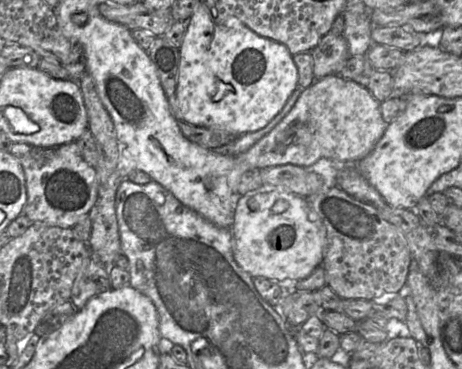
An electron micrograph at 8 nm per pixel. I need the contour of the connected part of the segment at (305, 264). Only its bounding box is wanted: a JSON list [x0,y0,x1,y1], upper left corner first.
[231,188,326,281]

